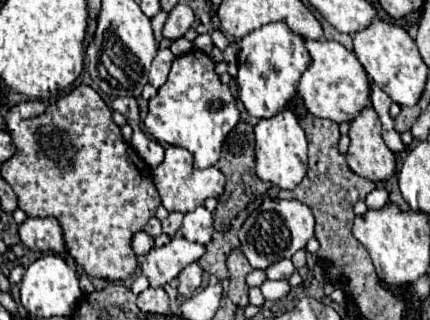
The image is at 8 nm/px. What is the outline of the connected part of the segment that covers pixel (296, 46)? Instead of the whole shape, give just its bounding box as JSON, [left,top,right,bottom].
[238,22,310,118]

